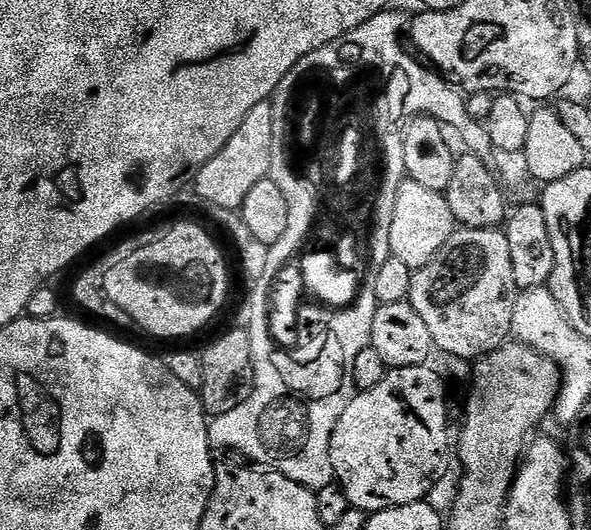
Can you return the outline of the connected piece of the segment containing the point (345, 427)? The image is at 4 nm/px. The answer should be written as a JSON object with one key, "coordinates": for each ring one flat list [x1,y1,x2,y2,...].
{"coordinates":[[430,365,421,367,395,367,387,370,386,376,376,385,367,391,358,391,355,399,342,411,342,416,337,416,334,432,328,444,330,464,334,470,334,477,337,486,341,487,346,494,346,500,355,511,373,513,375,511,387,511,393,507,403,507,413,503,421,503,427,498,430,486,438,475,438,466,442,463,442,454,446,451,446,383,430,368]]}

